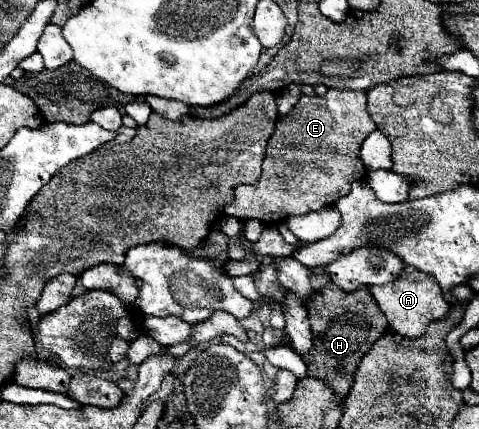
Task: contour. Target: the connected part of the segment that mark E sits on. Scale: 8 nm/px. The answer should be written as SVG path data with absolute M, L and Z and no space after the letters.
M328 89L324 97L318 95L300 95L298 103L290 113L276 121L276 129L270 135L266 145L266 157L262 163L262 177L254 187L236 187L234 201L224 205L224 213L240 221L258 219L264 225L276 225L290 215L306 215L322 207L334 205L340 197L350 193L350 183L366 177L366 169L360 161L360 145L368 133L376 129L374 121L366 111L366 93L364 91L340 91Z

